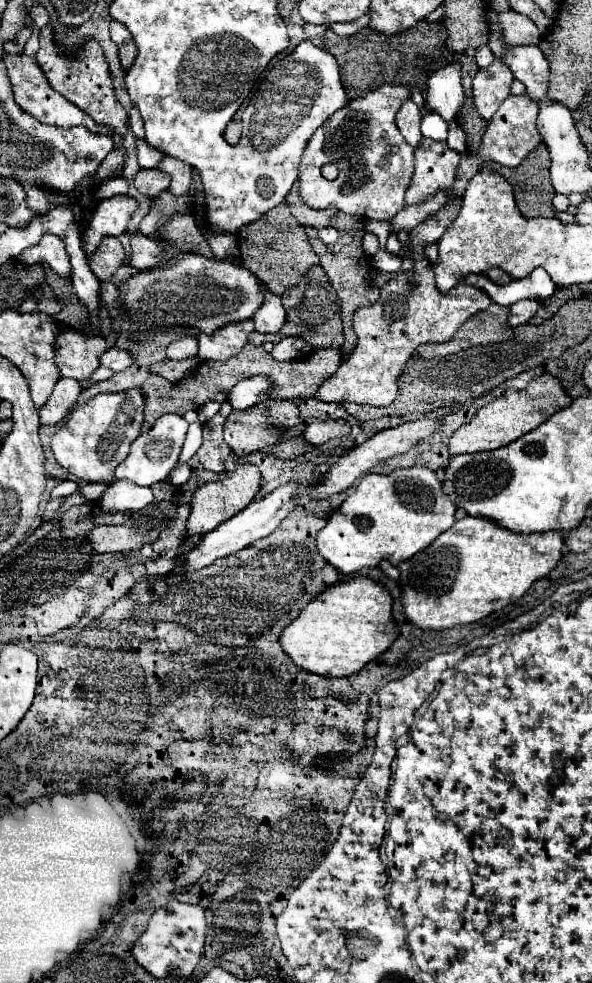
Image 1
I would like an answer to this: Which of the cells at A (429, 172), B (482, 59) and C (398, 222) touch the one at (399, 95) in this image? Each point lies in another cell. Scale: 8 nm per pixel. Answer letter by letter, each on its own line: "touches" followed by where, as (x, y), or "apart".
A: touches (411, 178)
B: apart
C: touches (396, 214)

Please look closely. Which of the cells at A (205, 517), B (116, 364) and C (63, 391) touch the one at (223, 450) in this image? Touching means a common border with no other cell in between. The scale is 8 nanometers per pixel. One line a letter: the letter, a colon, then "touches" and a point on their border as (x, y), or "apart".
A: touches (232, 470)
B: apart
C: apart

